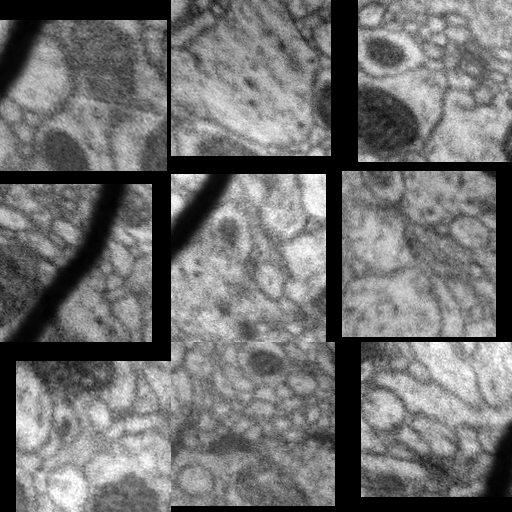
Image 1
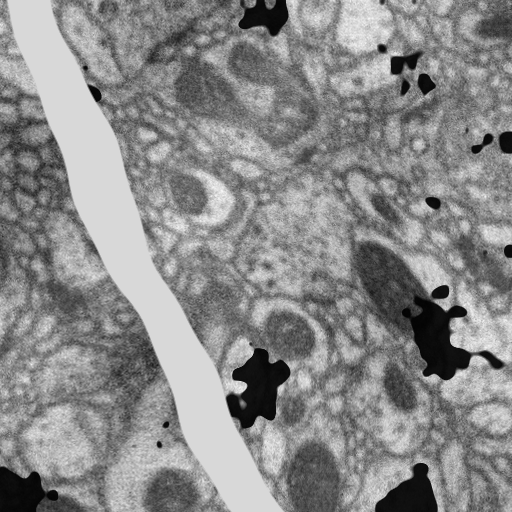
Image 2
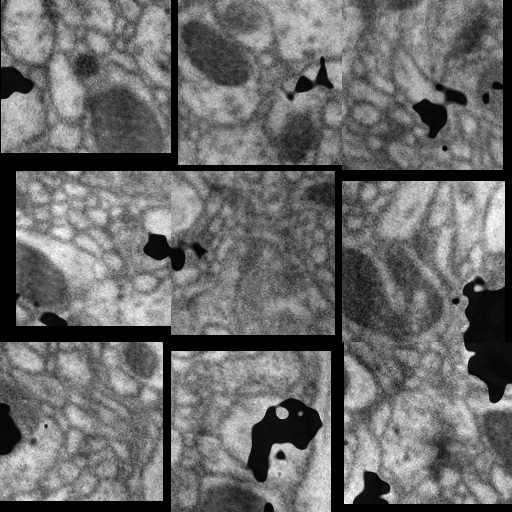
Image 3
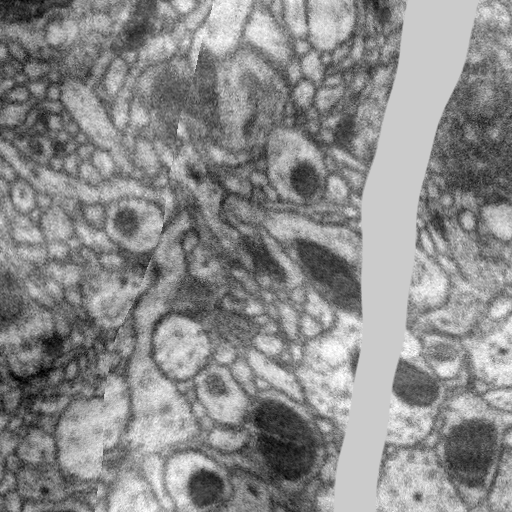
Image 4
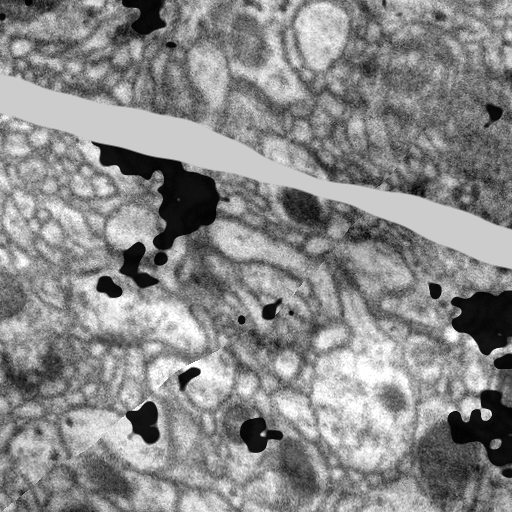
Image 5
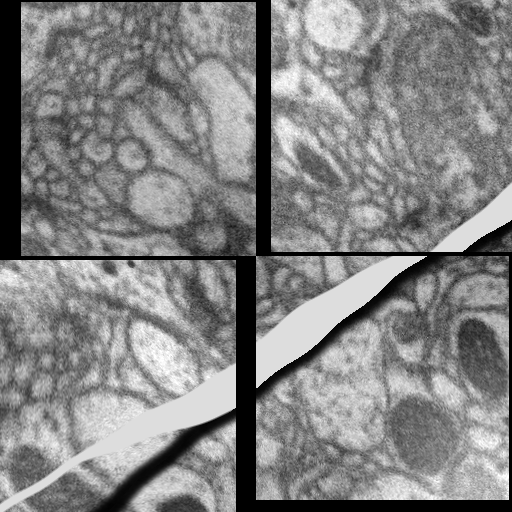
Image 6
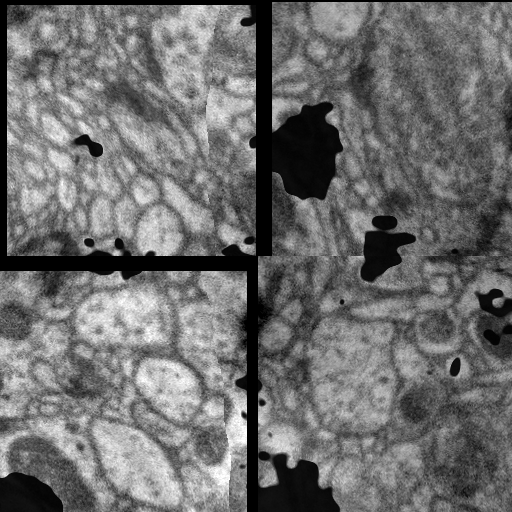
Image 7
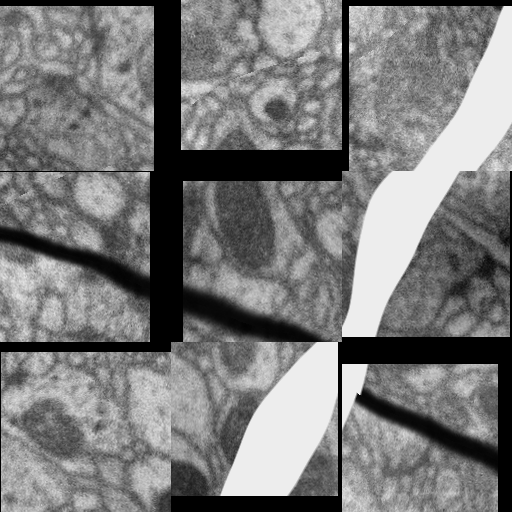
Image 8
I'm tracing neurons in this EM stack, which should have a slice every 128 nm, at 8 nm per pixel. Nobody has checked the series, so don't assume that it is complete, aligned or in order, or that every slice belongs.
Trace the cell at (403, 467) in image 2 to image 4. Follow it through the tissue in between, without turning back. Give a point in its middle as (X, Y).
(412, 511)

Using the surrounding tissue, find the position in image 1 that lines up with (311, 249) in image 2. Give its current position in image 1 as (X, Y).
(260, 85)

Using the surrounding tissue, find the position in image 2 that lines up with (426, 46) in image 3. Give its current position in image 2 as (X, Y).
(123, 37)

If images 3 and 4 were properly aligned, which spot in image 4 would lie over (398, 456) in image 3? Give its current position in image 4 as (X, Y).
(207, 274)

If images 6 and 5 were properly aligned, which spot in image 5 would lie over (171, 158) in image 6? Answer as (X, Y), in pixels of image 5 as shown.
(135, 191)

